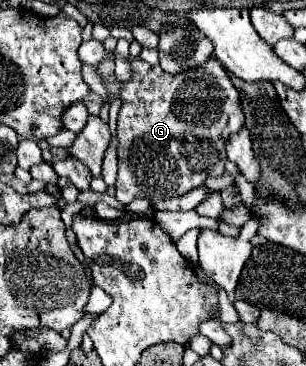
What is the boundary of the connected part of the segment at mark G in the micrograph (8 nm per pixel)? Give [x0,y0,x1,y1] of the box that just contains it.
[115,54,243,204]

